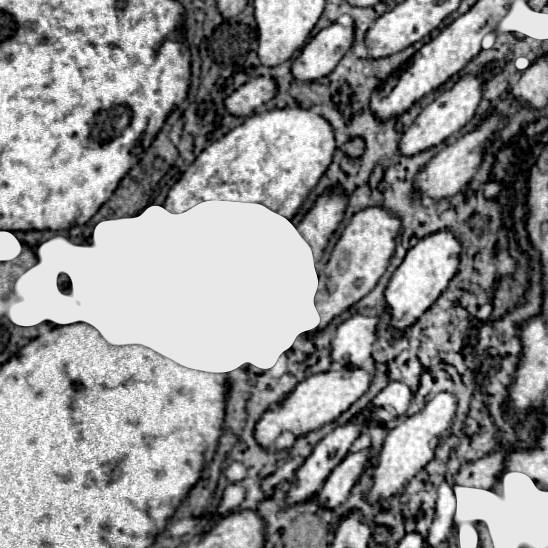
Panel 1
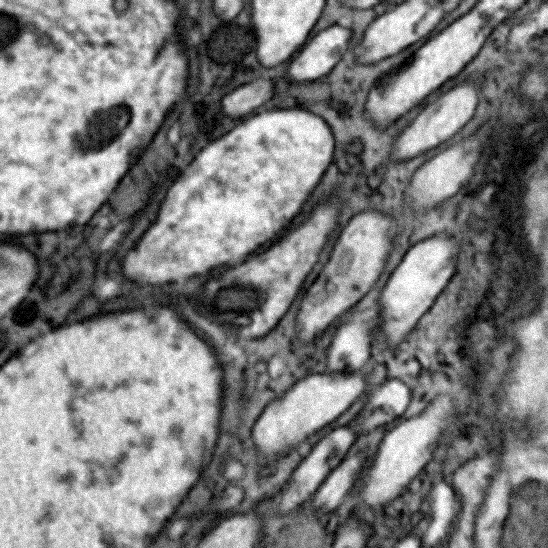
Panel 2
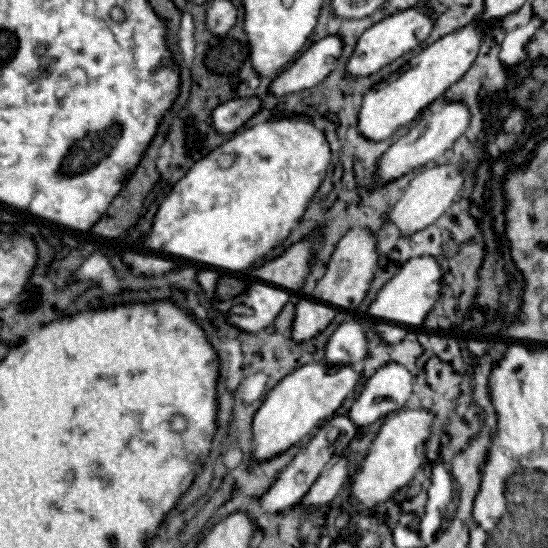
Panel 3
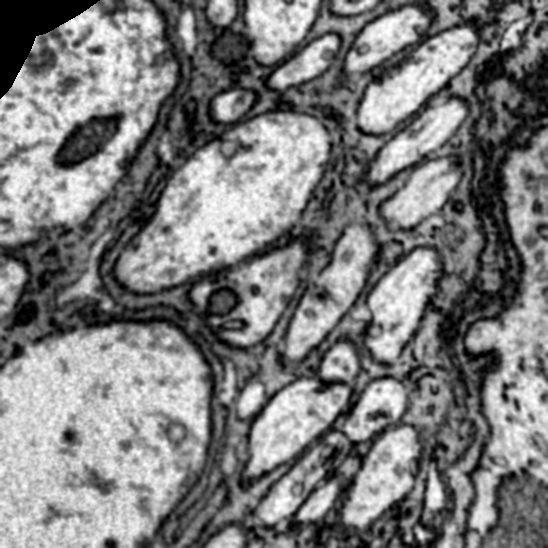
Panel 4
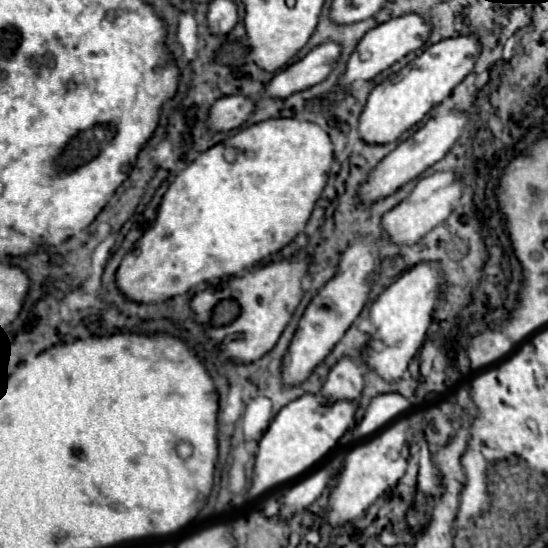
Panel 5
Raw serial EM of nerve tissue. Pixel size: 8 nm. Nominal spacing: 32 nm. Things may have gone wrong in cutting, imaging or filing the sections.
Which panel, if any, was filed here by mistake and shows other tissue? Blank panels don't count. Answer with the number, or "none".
none

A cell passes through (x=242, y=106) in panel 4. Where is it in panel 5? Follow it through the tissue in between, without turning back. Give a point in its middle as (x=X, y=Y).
(x=228, y=113)

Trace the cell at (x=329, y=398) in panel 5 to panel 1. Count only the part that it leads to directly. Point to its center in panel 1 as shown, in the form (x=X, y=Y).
(x=353, y=345)

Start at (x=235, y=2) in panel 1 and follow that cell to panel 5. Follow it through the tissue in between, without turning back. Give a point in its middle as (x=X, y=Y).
(x=222, y=14)

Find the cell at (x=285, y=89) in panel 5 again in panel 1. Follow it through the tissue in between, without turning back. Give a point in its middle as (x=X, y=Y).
(x=328, y=48)

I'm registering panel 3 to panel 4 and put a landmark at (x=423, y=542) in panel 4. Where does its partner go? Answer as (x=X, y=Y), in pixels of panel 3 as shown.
(x=426, y=532)

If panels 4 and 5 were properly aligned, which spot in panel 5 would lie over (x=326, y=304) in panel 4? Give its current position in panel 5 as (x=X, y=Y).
(x=331, y=316)

